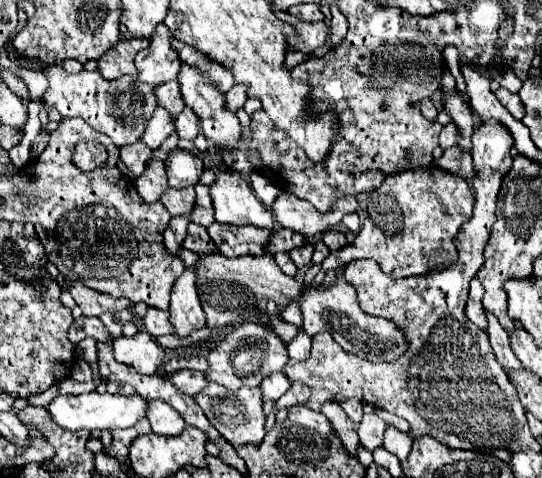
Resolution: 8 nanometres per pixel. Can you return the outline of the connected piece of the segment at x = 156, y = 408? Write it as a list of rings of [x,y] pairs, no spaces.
[[[148,400],[148,416],[152,424],[152,432],[164,436],[178,436],[184,430],[182,416],[162,400]]]

